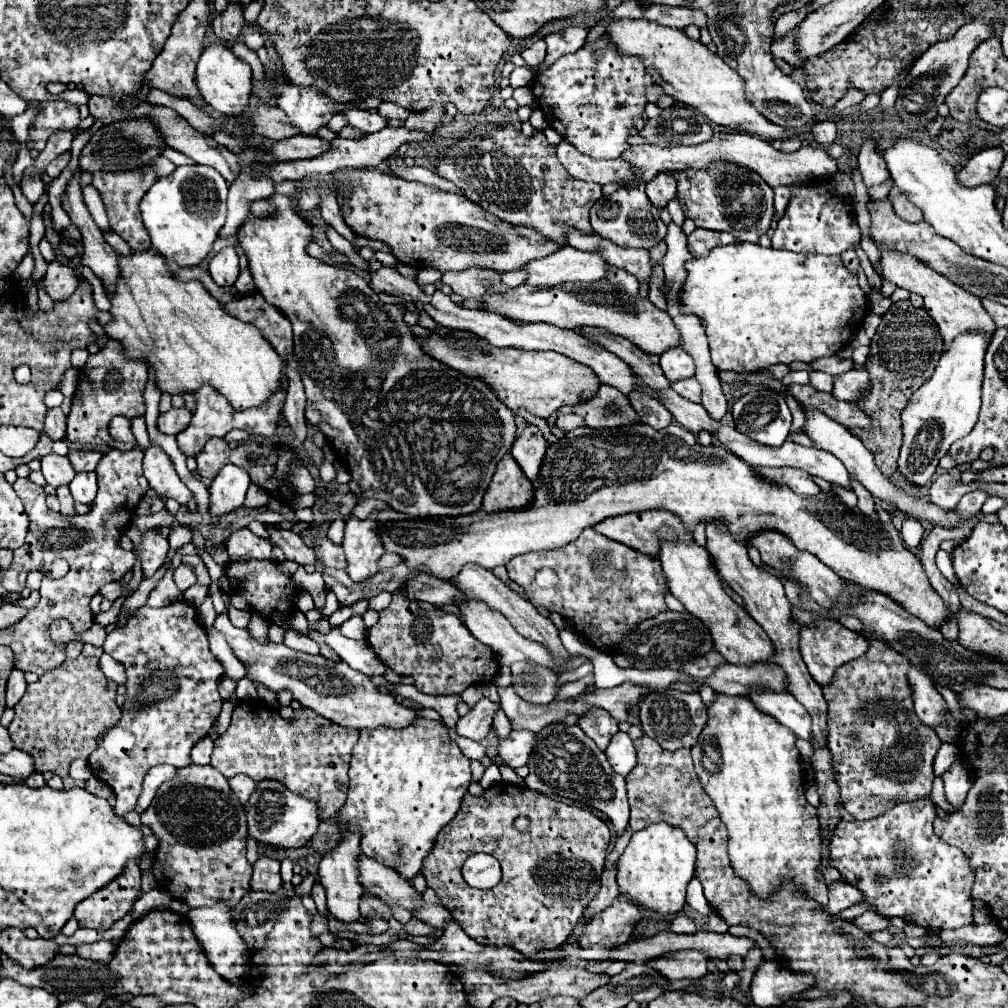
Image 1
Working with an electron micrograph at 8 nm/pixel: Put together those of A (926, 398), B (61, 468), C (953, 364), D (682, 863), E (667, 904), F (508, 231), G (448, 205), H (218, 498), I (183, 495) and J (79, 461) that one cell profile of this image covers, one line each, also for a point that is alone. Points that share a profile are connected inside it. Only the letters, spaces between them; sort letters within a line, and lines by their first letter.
A C
B
D E
F G
H
I
J

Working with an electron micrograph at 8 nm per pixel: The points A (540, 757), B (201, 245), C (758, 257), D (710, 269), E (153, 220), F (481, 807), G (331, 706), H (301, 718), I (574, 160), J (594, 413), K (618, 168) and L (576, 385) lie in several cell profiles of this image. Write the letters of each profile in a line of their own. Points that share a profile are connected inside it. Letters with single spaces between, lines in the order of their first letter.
A
B E
C D
F
G
H
I K
J
L

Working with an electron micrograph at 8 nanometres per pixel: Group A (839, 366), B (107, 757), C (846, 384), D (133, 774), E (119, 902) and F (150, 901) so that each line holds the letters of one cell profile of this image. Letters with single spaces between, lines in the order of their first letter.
A
B D
C
E
F

